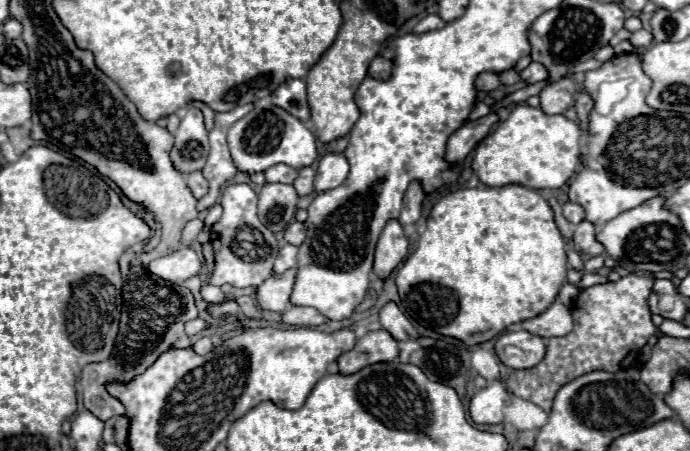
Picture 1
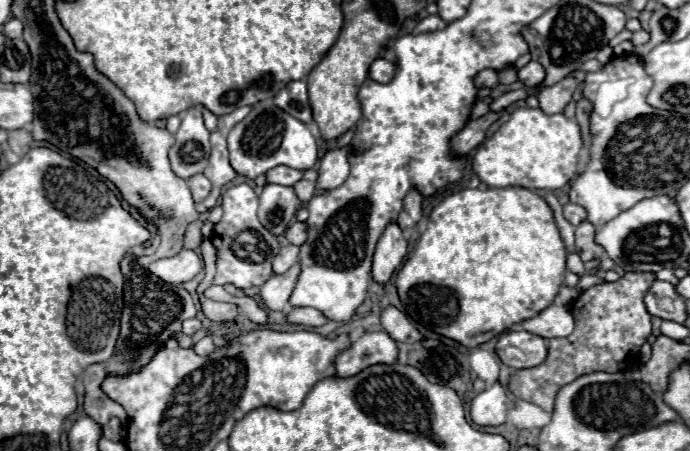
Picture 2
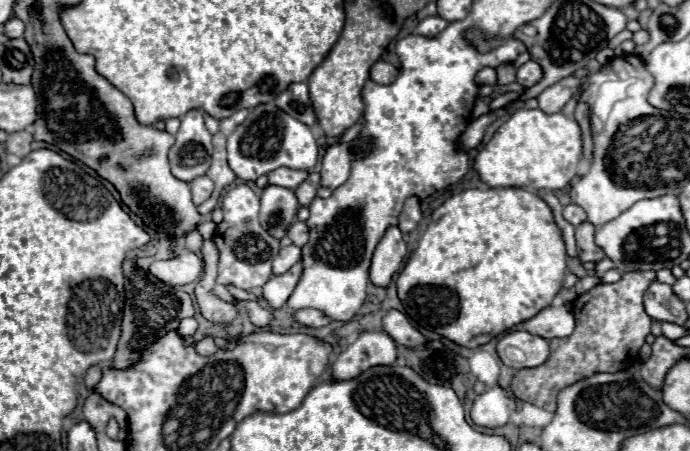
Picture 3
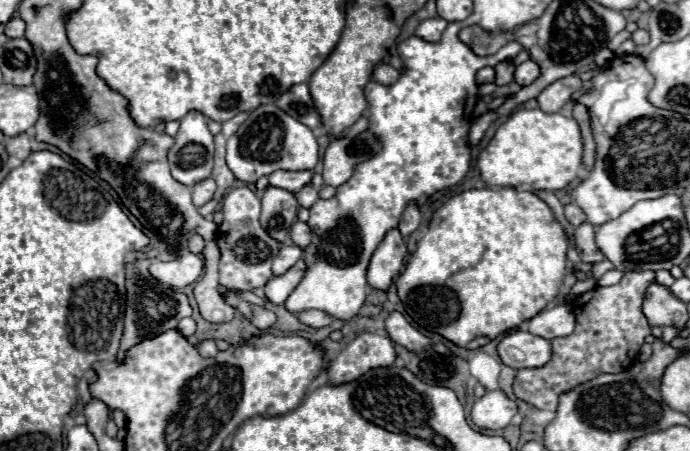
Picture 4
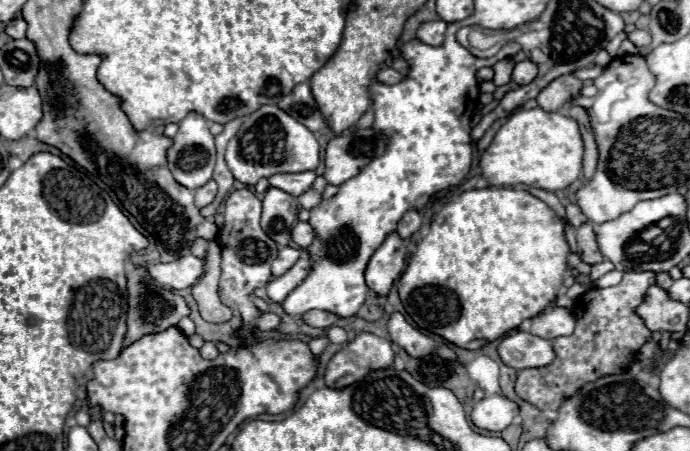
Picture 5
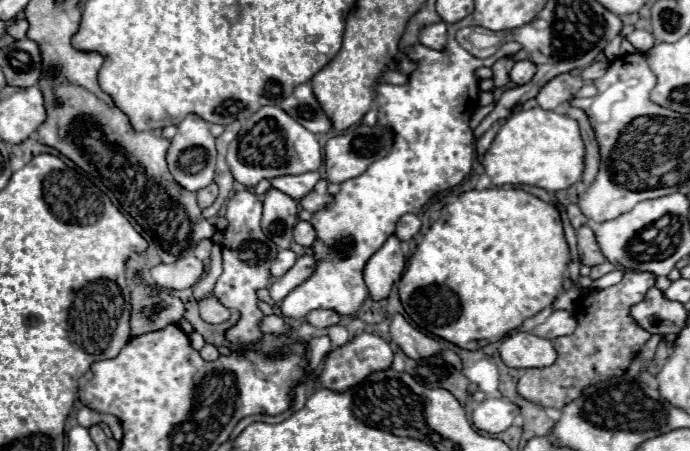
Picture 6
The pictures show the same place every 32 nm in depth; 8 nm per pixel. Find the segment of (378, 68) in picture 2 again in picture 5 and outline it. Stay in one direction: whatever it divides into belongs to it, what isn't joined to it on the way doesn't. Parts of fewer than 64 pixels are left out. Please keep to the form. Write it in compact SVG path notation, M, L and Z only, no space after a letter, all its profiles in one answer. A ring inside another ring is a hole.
M382 68L382 70L378 72L378 80L384 82L384 84L396 84L396 82L404 80L404 76L402 76L400 72L396 72L394 68Z

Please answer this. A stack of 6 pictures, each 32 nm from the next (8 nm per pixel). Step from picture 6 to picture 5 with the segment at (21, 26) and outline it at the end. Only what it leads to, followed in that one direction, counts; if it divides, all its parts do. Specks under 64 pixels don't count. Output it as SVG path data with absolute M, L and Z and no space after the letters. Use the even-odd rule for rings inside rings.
M18 16L18 18L14 18L12 22L6 24L6 34L12 36L12 38L24 38L26 36L26 28L28 28L26 20Z

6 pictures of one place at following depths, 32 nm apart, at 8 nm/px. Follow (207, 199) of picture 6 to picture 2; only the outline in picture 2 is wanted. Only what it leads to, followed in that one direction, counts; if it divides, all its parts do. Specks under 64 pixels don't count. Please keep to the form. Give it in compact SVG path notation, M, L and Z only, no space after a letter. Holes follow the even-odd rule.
M204 174L192 176L192 180L188 180L188 186L192 190L192 198L194 198L196 204L202 202L210 194L210 190L212 190L212 182Z

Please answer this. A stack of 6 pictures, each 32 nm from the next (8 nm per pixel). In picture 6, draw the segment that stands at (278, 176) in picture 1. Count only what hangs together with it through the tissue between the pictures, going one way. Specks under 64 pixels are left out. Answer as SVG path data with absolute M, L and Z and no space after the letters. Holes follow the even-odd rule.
M306 172L300 176L280 176L280 180L272 180L272 188L276 188L276 190L288 194L290 198L294 198L296 202L300 202L306 194L310 194L314 190L318 180L320 180L318 172Z

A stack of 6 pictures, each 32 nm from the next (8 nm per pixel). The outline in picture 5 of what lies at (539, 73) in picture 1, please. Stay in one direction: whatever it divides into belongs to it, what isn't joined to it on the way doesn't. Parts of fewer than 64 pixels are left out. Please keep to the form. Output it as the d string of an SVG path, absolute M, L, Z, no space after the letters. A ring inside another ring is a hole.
M524 60L524 62L518 62L516 66L514 66L514 72L512 72L512 80L516 82L516 84L528 84L528 82L532 82L534 78L536 78L536 72L538 72L538 68L536 68L536 64L534 62L530 62L530 60Z

